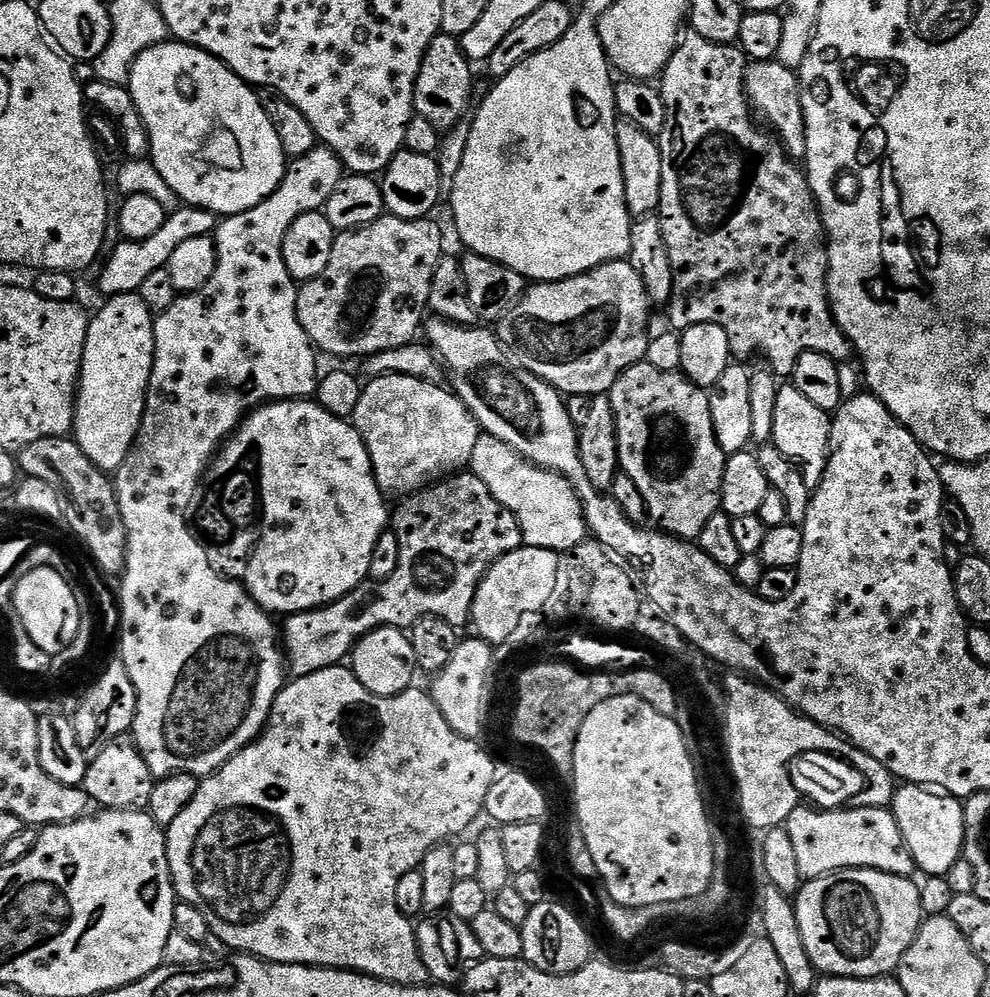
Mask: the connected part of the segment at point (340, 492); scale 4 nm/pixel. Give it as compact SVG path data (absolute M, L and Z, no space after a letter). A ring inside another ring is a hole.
M312 398L269 402L252 409L224 441L212 461L216 472L232 468L252 444L260 448L260 460L264 460L264 512L268 512L268 528L264 528L264 540L260 540L260 552L256 552L252 568L242 574L248 595L269 614L311 612L313 608L333 604L368 580L370 554L374 554L374 545L390 524L390 508L384 505L386 497L376 485L370 454L360 431L355 423L330 414Z

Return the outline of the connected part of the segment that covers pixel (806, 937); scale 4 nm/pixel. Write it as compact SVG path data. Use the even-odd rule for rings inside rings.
M843 868L829 876L801 883L794 897L798 928L802 930L802 944L810 954L810 962L817 973L824 976L850 978L888 978L899 969L906 950L914 942L926 917L922 910L920 884L907 876L895 876L873 868Z

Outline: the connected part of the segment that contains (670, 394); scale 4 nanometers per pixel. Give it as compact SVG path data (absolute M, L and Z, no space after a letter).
M641 362L630 366L618 377L612 386L610 395L612 397L614 418L616 419L616 449L620 455L620 468L633 480L634 486L638 486L638 491L642 493L642 498L648 507L649 517L654 521L654 524L656 520L655 527L678 540L685 542L699 541L702 528L706 526L706 522L710 522L712 515L721 511L720 487L722 486L722 474L724 473L724 462L726 459L723 450L718 446L718 438L714 434L714 422L710 418L708 392L697 384L691 384L687 376L680 372L654 370L654 366L650 366L647 362Z

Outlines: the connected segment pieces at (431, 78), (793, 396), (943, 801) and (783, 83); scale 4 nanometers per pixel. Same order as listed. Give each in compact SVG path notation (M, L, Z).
M436 36L430 42L418 76L414 82L412 106L415 115L426 118L441 134L449 132L459 120L465 119L464 111L472 100L472 68L464 51L460 48L459 39L455 36Z
M794 386L781 387L778 403L774 406L772 443L778 450L782 450L785 458L800 465L808 488L815 490L822 482L828 465L831 442L832 422L829 413L818 410L818 406L809 402Z
M904 784L892 797L890 811L902 830L902 836L925 877L948 876L964 852L964 836L969 835L964 804L955 796L933 790L923 784Z
M754 60L744 72L744 92L748 96L748 107L753 117L763 127L771 130L784 151L793 160L800 162L808 155L804 133L804 111L800 93L800 77L795 71L775 60Z

